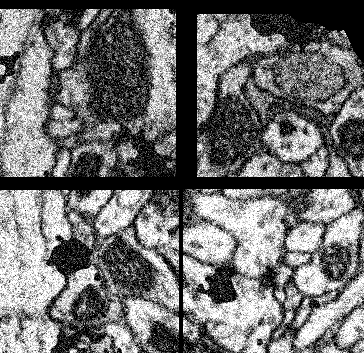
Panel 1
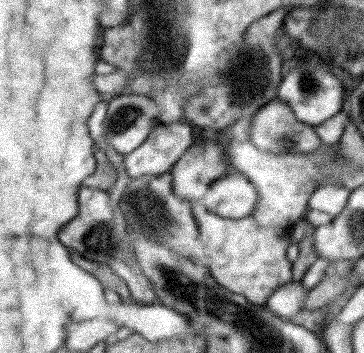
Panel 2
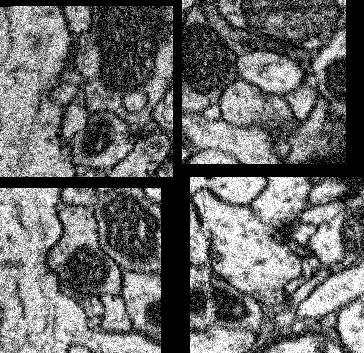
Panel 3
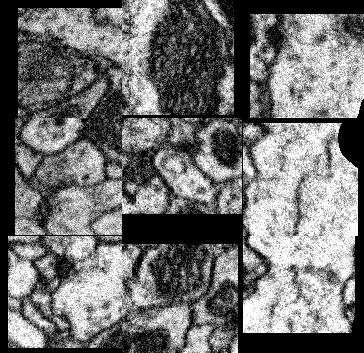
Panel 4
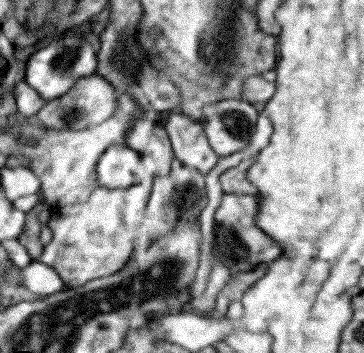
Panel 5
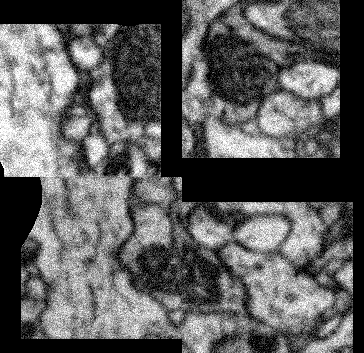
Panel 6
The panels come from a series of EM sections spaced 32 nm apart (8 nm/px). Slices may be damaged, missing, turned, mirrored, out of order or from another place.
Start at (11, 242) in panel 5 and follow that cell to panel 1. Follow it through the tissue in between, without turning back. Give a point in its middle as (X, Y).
(304, 311)

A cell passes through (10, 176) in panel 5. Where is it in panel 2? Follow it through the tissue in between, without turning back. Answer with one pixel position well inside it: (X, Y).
(330, 200)

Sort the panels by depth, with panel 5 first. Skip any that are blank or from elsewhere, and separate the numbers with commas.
5, 2, 1, 4, 3, 6

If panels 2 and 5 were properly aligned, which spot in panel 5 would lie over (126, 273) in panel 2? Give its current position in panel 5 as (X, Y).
(213, 281)

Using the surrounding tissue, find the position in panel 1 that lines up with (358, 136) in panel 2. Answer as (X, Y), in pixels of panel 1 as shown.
(345, 166)

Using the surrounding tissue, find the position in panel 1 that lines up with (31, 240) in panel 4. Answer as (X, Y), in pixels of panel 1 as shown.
(294, 249)

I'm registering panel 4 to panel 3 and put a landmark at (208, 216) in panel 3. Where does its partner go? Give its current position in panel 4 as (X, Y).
(127, 268)

